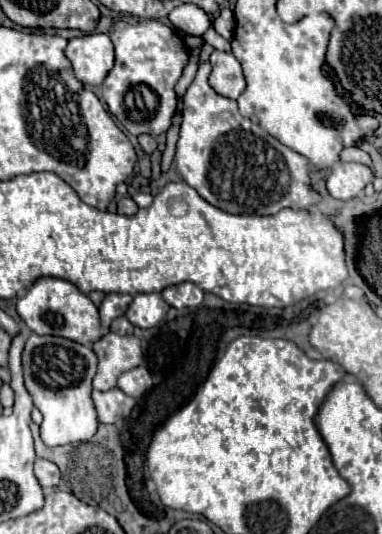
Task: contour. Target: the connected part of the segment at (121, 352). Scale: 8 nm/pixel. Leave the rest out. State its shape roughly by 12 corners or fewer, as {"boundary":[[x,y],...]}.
{"boundary":[[109,332],[93,344],[95,390],[111,390],[119,374],[141,366],[135,336]]}

